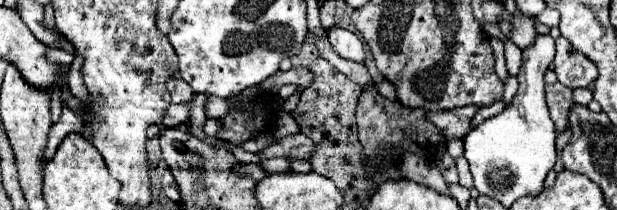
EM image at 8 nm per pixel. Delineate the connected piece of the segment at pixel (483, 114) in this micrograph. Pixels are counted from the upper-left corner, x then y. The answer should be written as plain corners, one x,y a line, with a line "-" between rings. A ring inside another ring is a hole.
500,100
500,102
496,102
496,104
492,104
492,106
488,106
488,108
480,108
480,110
474,114
474,118
470,120
472,128
476,128
476,126
478,126
478,124
482,124
484,120
488,120
490,116
498,114
500,110
504,110
504,104
502,104
502,100

